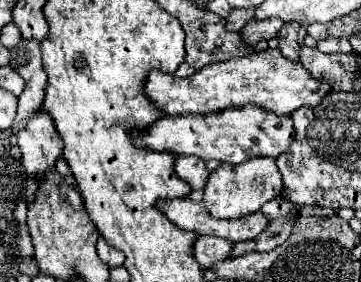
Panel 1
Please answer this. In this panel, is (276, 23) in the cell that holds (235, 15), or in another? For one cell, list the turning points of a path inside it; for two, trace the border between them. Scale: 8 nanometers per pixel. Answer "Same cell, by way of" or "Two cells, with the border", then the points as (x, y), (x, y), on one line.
Two cells, with the border (241, 33), (241, 31), (244, 29), (244, 26), (247, 26), (250, 22), (252, 22), (252, 20), (255, 19)

